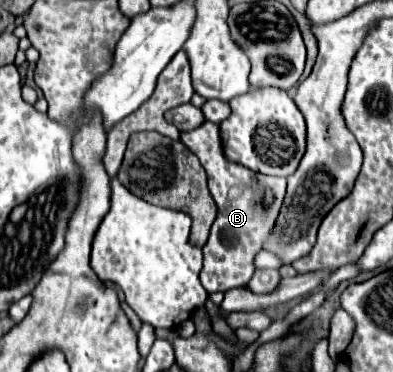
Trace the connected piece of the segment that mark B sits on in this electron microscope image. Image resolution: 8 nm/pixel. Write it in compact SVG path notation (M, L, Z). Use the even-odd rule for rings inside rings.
M205 122L191 132L181 132L181 142L199 158L201 166L205 168L209 192L217 204L217 218L211 226L209 240L203 246L201 284L209 294L245 286L255 272L253 258L261 250L261 244L271 232L271 226L275 224L275 218L283 204L287 180L257 174L253 170L247 170L245 166L229 162L223 156L217 124ZM269 192L271 196L267 196Z

